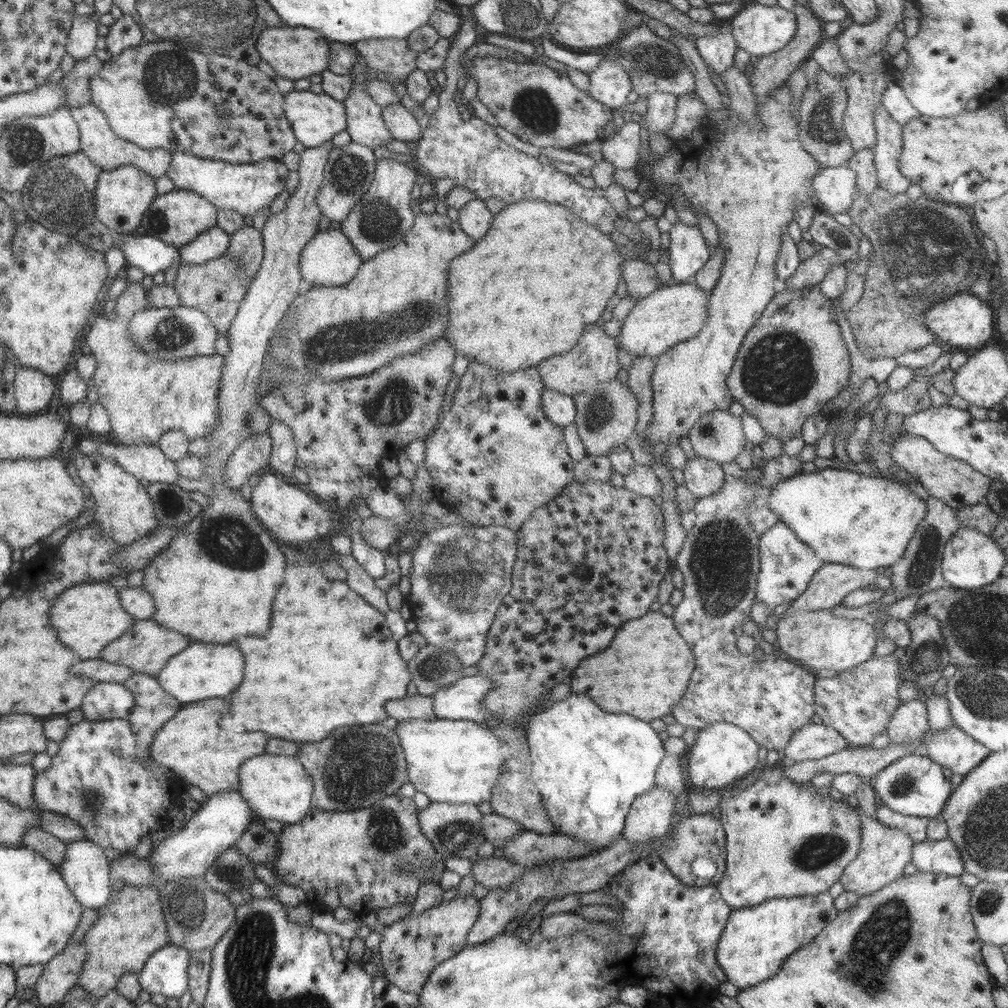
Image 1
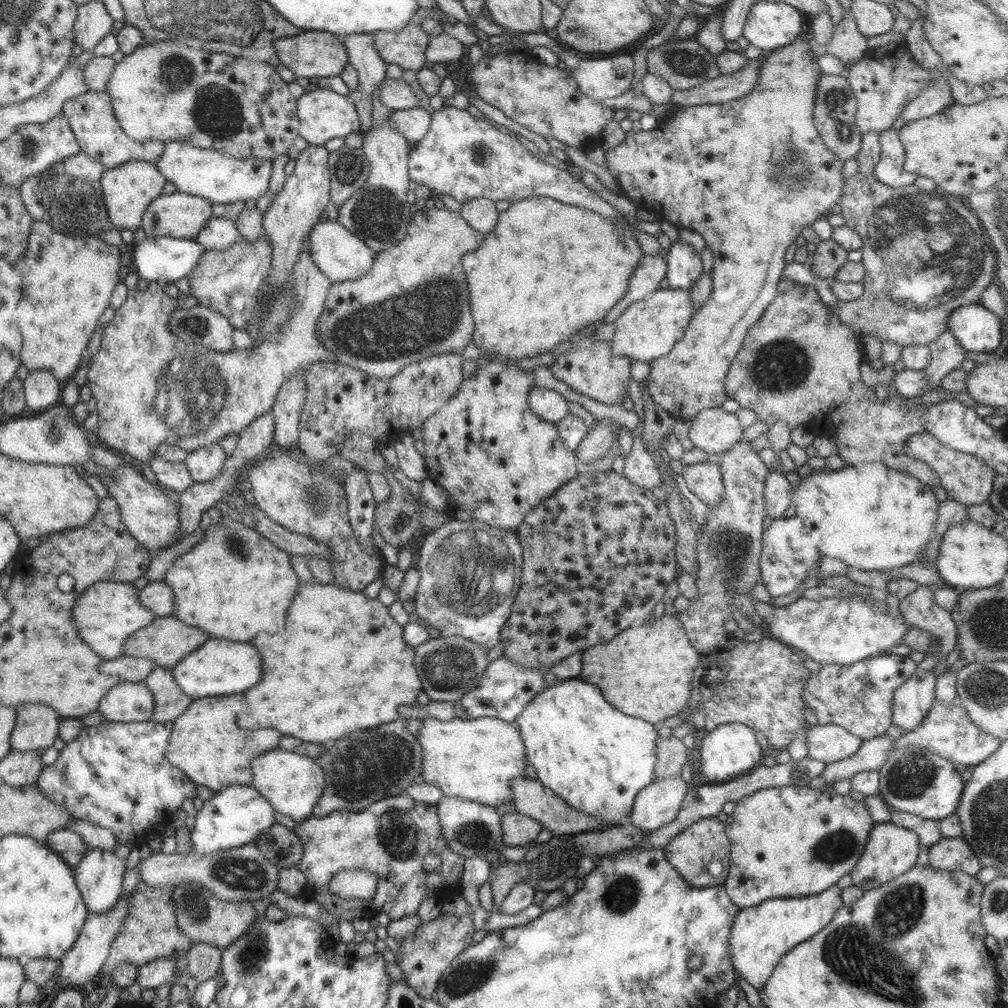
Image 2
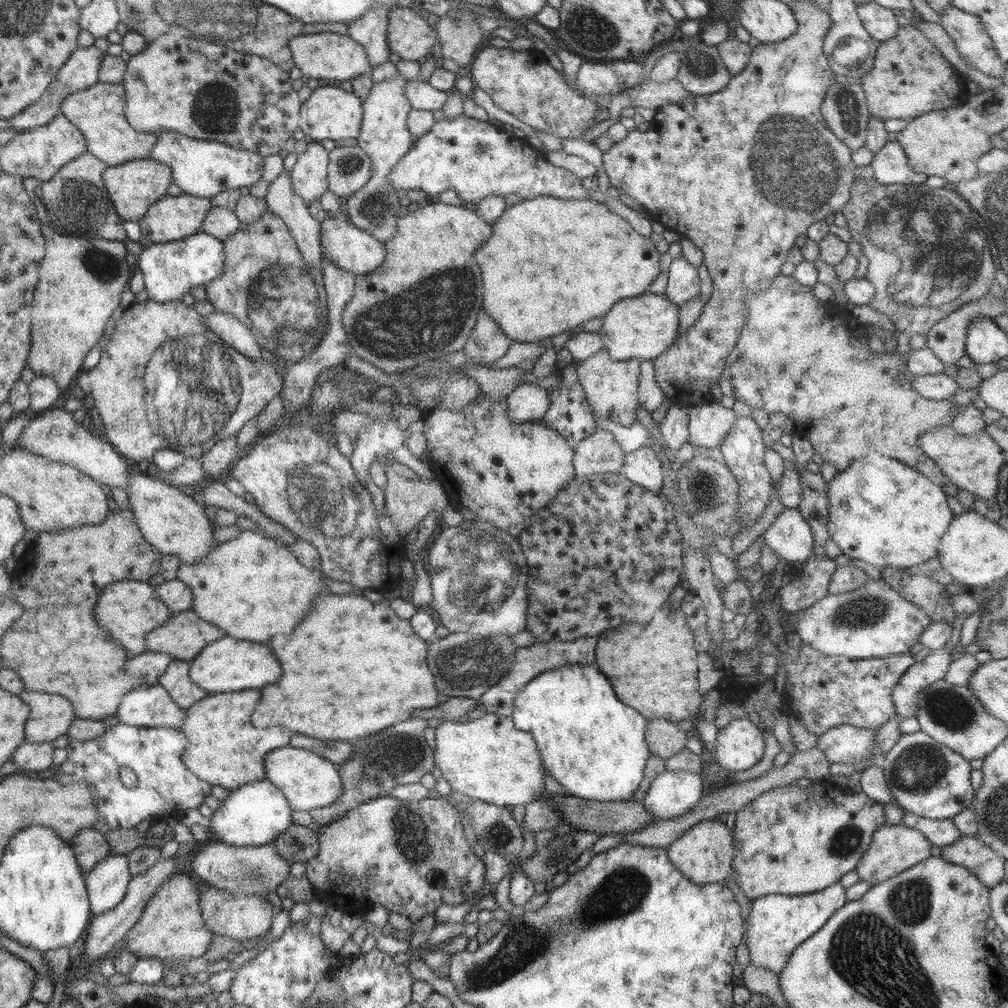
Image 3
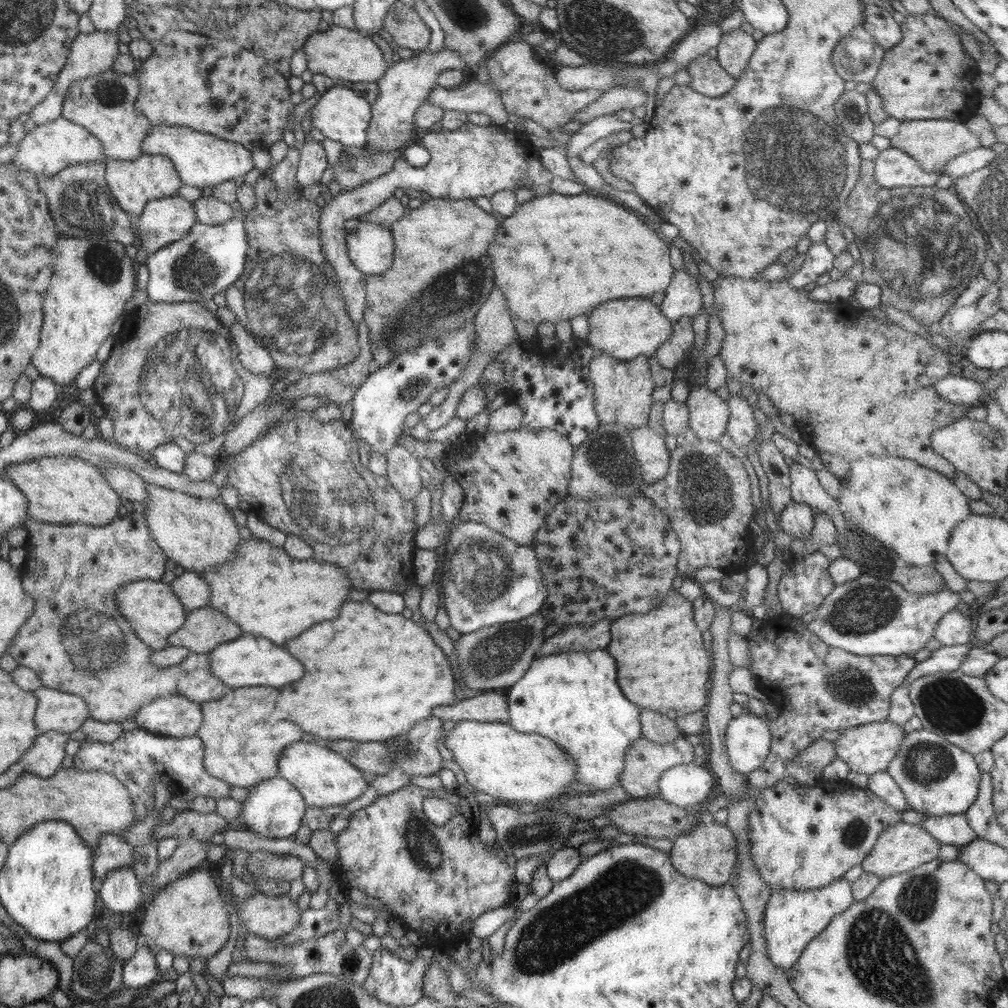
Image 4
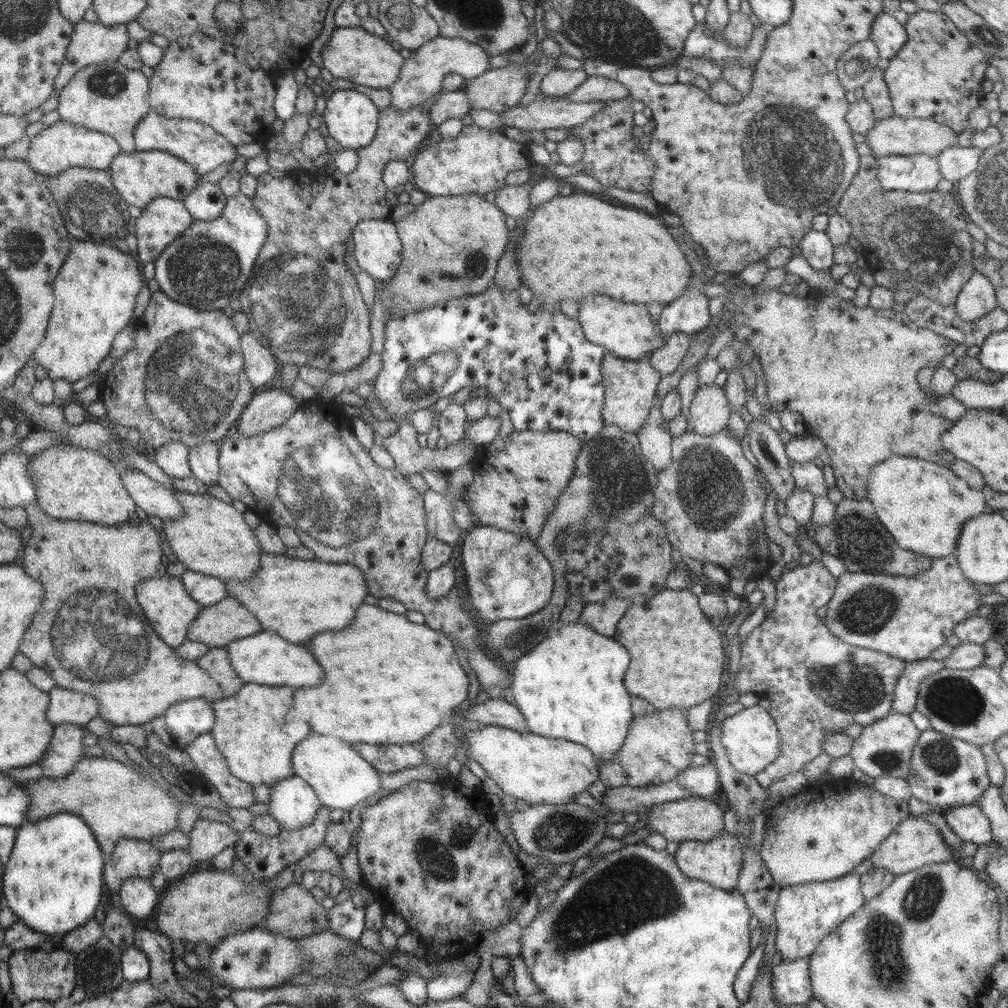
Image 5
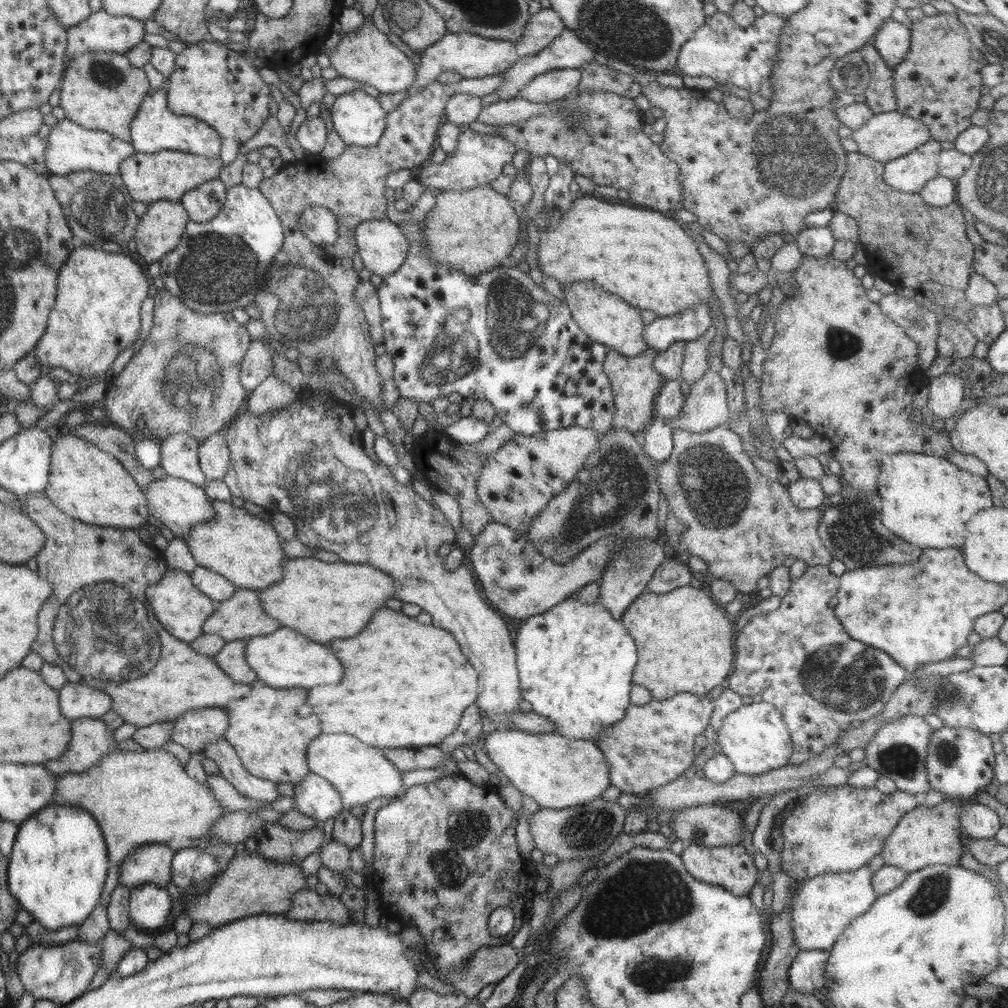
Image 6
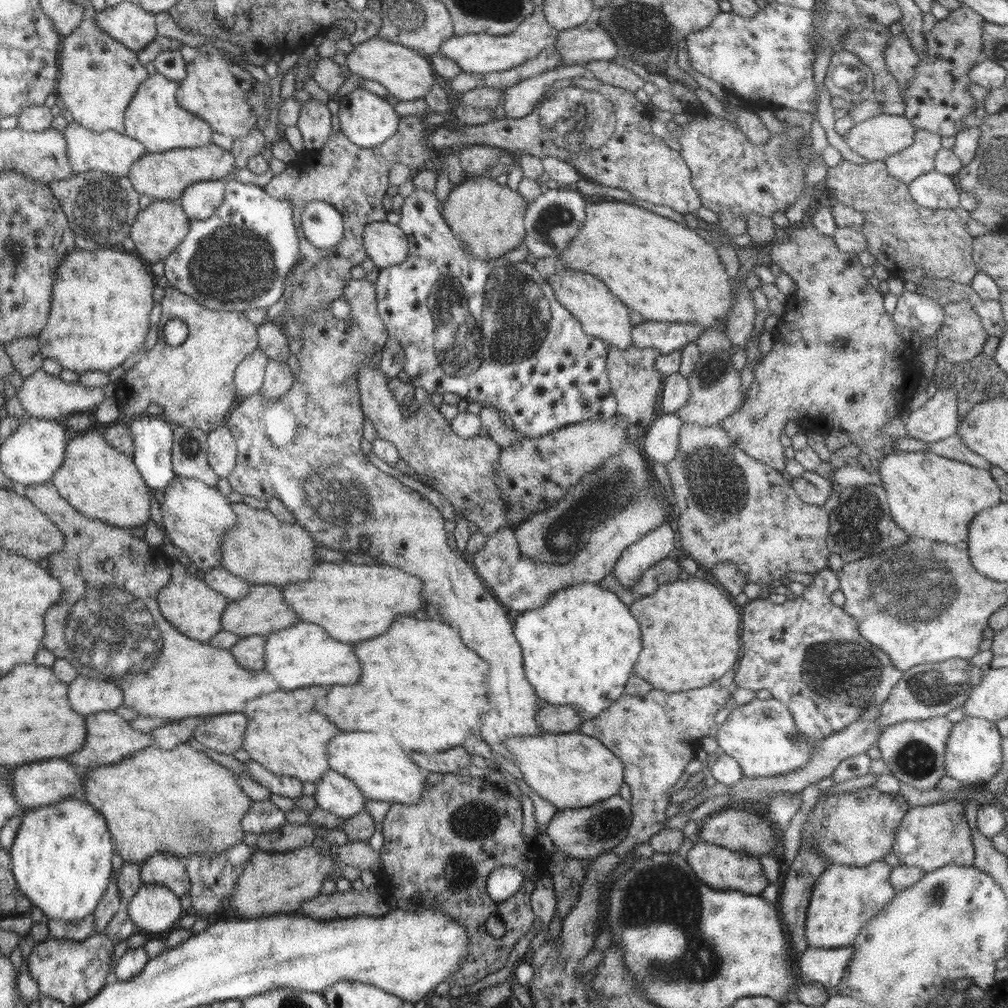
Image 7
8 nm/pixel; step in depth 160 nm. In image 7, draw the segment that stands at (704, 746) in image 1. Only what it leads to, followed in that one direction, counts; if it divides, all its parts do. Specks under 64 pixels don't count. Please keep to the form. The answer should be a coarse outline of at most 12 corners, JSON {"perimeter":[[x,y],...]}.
{"perimeter":[[776,699],[736,705],[714,728],[744,776],[806,766],[816,740]]}

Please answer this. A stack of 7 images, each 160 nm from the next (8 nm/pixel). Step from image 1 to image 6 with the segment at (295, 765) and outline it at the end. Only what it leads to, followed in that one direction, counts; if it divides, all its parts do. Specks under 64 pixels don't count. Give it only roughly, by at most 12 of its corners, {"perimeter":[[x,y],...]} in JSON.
{"perimeter":[[354,736],[308,743],[343,808],[404,794],[402,772]]}

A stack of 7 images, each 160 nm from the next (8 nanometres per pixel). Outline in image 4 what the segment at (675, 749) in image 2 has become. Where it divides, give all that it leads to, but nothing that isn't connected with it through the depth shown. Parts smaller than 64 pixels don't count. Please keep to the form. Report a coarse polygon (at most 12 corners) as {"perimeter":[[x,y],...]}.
{"perimeter":[[640,707],[641,736],[656,744],[683,732],[675,719]]}

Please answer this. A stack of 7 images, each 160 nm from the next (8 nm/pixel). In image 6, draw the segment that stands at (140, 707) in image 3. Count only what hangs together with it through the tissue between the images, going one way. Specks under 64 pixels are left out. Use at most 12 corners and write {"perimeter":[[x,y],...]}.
{"perimeter":[[199,708],[173,720],[170,738],[193,755],[224,739],[226,709]]}

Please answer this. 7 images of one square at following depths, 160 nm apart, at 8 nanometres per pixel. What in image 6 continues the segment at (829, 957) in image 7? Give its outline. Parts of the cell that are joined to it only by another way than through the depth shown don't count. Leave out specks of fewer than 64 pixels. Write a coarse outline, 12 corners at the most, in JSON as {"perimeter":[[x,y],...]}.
{"perimeter":[[802,950],[788,969],[790,986],[812,994],[825,986],[829,951]]}

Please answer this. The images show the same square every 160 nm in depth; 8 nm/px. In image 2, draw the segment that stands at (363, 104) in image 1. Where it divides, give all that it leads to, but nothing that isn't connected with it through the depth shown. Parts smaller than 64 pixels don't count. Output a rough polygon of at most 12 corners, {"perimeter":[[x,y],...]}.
{"perimeter":[[374,32],[342,38],[358,71],[358,88],[372,92],[388,64],[373,47]]}

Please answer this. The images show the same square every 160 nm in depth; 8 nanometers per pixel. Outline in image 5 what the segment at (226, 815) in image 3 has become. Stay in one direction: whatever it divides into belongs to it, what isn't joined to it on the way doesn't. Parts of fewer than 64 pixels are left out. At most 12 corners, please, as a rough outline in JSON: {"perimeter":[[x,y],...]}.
{"perimeter":[[292,775],[271,788],[267,814],[281,830],[307,827],[320,804]]}

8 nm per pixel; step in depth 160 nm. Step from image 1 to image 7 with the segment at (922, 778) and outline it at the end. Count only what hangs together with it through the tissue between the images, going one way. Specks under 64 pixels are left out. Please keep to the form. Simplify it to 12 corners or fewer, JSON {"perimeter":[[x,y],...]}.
{"perimeter":[[964,716],[945,744],[944,772],[963,789],[1002,770],[996,723]]}

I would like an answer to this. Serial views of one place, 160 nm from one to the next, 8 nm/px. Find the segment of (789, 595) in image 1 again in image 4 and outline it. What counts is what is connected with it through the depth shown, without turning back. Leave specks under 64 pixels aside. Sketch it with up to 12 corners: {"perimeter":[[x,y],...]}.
{"perimeter":[[790,501],[780,528],[795,540],[812,534],[815,511]]}

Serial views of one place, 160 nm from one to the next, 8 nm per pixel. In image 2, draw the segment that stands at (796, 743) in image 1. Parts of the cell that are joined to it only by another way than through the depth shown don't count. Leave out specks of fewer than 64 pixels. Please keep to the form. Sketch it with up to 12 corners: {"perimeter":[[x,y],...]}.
{"perimeter":[[837,724],[806,733],[808,757],[825,765],[853,757],[862,741]]}

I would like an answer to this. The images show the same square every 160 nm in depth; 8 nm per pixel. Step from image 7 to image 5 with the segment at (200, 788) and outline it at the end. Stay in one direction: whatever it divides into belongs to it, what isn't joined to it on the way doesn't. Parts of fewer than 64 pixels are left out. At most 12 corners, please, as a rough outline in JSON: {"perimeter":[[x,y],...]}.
{"perimeter":[[84,757],[25,783],[25,822],[79,816],[109,855],[177,828],[179,798],[142,768]]}

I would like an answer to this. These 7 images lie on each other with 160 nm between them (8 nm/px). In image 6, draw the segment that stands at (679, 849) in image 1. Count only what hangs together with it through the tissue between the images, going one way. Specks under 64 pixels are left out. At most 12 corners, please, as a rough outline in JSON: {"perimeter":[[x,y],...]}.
{"perimeter":[[742,843],[685,845],[696,880],[750,895],[760,871]]}

